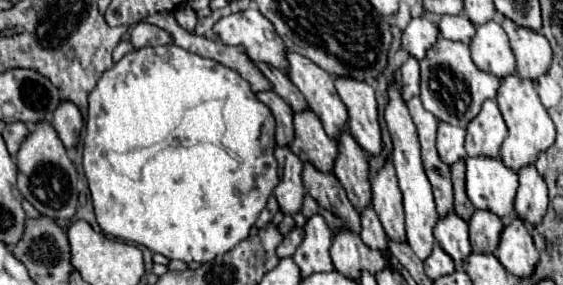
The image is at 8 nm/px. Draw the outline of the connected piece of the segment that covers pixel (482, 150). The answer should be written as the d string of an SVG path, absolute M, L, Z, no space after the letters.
M485 101L481 113L467 125L465 151L469 157L499 157L507 125L495 101Z

